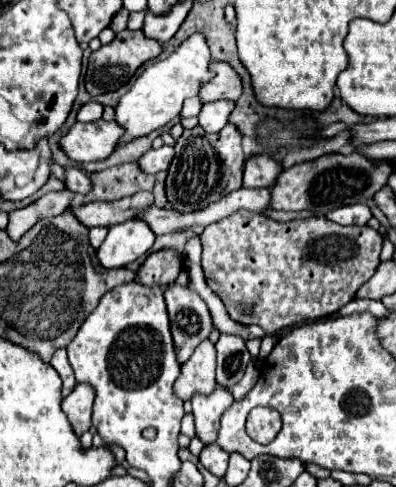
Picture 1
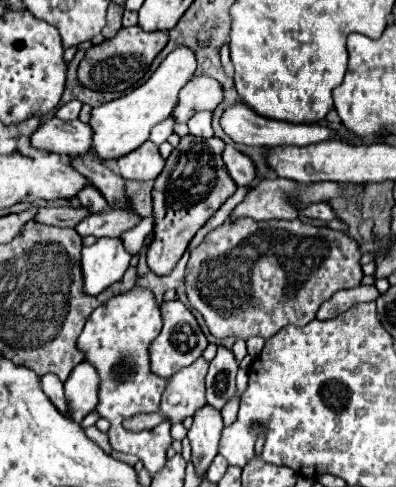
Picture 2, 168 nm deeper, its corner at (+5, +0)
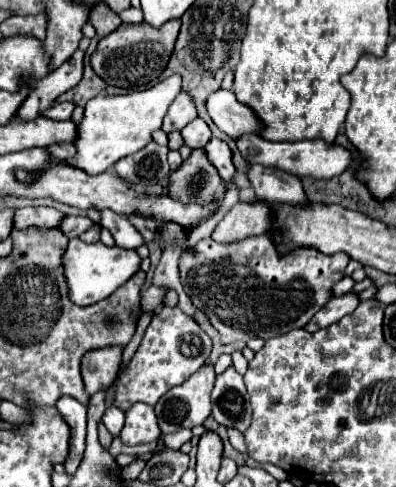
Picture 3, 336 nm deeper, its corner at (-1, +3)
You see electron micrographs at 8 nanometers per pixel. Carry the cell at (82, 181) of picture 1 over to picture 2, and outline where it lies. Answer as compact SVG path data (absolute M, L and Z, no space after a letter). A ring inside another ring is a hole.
M86 186L86 188L78 194L78 200L82 202L84 208L88 208L90 214L100 214L100 212L104 212L106 206L108 206L106 200L104 200L104 196L102 196L98 190L94 190L94 186Z

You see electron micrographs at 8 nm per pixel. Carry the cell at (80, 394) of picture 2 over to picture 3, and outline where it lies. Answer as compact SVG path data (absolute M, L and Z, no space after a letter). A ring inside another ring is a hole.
M104 347L88 351L82 357L82 379L86 389L108 389L118 375L122 361L122 347Z

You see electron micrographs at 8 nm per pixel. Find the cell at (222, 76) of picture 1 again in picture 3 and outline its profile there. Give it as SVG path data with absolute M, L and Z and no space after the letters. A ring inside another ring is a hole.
M180 93L172 105L168 107L168 113L164 117L164 125L162 125L162 131L164 133L170 133L170 131L180 131L184 129L184 125L188 125L192 119L196 119L198 113L196 113L196 105L194 101L190 99L190 93Z

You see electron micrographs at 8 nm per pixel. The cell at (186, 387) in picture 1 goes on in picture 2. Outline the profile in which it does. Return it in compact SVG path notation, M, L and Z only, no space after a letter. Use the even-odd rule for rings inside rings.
M200 356L194 364L176 372L162 394L162 404L154 414L138 414L126 420L126 428L142 430L158 426L160 422L170 420L170 424L182 422L184 418L192 418L198 408L206 404L206 388L204 378L208 372L208 362Z

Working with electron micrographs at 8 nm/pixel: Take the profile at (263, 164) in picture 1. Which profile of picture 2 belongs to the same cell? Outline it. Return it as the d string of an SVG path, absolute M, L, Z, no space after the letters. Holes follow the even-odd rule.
M224 146L224 150L222 150L222 160L224 160L226 168L228 168L230 178L236 182L236 186L248 186L248 184L254 180L254 176L256 176L254 164L252 164L252 160L250 160L248 156L244 156L242 152L234 150L232 146Z

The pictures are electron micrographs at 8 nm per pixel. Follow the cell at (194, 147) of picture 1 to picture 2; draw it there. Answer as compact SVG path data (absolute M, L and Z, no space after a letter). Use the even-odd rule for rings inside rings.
M184 136L178 148L172 150L162 174L154 182L154 240L148 246L148 266L154 274L170 274L176 262L186 252L194 234L214 216L214 212L236 192L226 166L222 164L224 142L218 138L198 140Z

